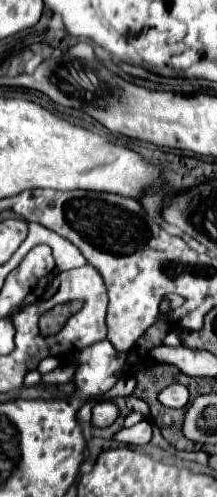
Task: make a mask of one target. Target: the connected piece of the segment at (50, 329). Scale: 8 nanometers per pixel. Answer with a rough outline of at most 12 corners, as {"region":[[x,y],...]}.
{"region":[[79,301],[55,305],[41,315],[39,327],[55,335],[65,321],[81,307]]}

